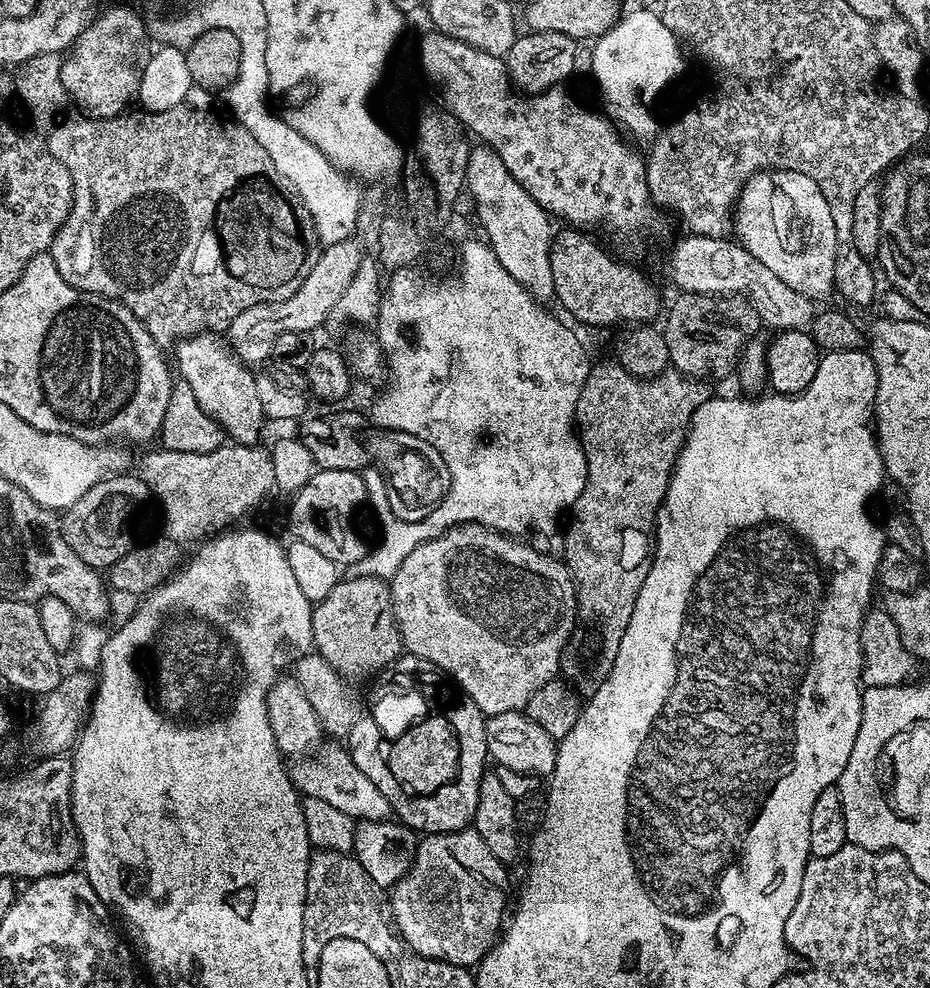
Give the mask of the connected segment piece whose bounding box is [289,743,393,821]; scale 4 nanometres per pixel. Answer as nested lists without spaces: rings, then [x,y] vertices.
[[[341,743],[330,744],[326,753],[316,758],[310,757],[299,759],[302,761],[291,765],[289,771],[289,780],[303,797],[321,798],[353,820],[380,821],[393,815],[392,807],[382,794],[379,783],[370,780],[369,776],[354,764],[350,753]]]

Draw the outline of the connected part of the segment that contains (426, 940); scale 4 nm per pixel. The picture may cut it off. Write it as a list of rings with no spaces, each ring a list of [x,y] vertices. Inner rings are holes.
[[[471,826],[461,828],[458,832],[433,832],[425,835],[416,845],[412,868],[390,889],[390,920],[400,939],[405,940],[415,952],[431,960],[441,960],[467,969],[479,965],[480,959],[496,943],[506,920],[503,890],[480,872],[496,872],[501,871],[501,868],[500,860],[490,854],[490,846],[482,842],[476,829]]]

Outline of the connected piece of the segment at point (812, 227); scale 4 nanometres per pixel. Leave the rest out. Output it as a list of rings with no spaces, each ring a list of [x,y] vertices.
[[[772,170],[761,172],[748,179],[740,192],[740,199],[734,205],[735,239],[743,248],[754,256],[767,270],[778,274],[790,290],[804,294],[813,302],[835,289],[834,266],[836,265],[836,231],[834,230],[834,214],[830,214],[830,206],[818,186],[804,174]]]

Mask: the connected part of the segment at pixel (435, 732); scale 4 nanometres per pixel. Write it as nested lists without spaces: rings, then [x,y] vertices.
[[[426,716],[423,721],[413,725],[400,737],[393,739],[390,746],[392,749],[388,752],[388,760],[386,758],[386,772],[393,786],[406,786],[408,790],[414,790],[412,786],[418,780],[420,794],[430,794],[434,788],[440,792],[440,796],[454,786],[458,788],[460,738],[458,734],[450,732],[444,722],[431,720],[429,716]]]

